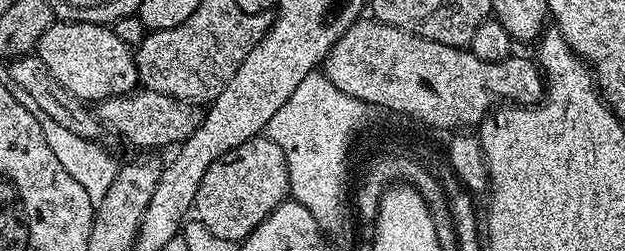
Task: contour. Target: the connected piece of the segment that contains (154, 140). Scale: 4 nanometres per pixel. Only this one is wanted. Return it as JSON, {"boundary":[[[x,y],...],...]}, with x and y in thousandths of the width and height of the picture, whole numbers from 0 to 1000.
{"boundary":[[[232,351],[213,375],[194,375],[184,390],[168,390],[155,410],[157,482],[182,534],[190,534],[202,566],[227,590],[253,590],[246,582],[283,586],[298,562],[323,486],[325,442],[312,410],[296,406],[275,382],[262,382],[256,367],[243,367]]]}

